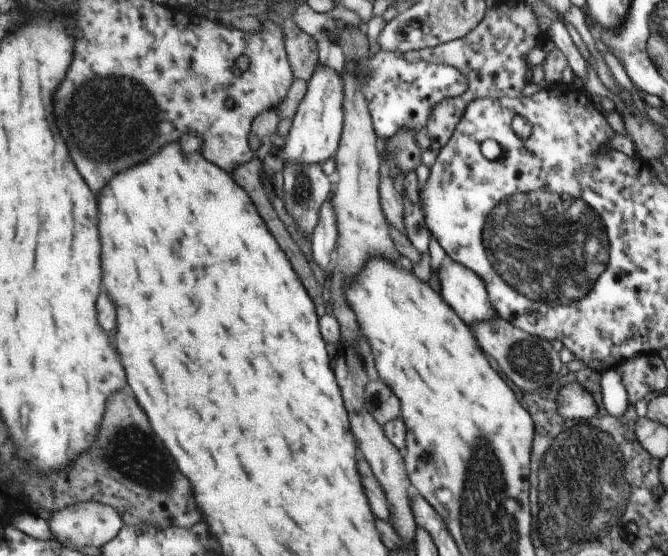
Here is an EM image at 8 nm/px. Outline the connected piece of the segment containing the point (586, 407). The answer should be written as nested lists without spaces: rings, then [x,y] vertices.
[[[576,382],[556,390],[555,400],[557,414],[567,420],[587,420],[597,412],[591,394]]]

